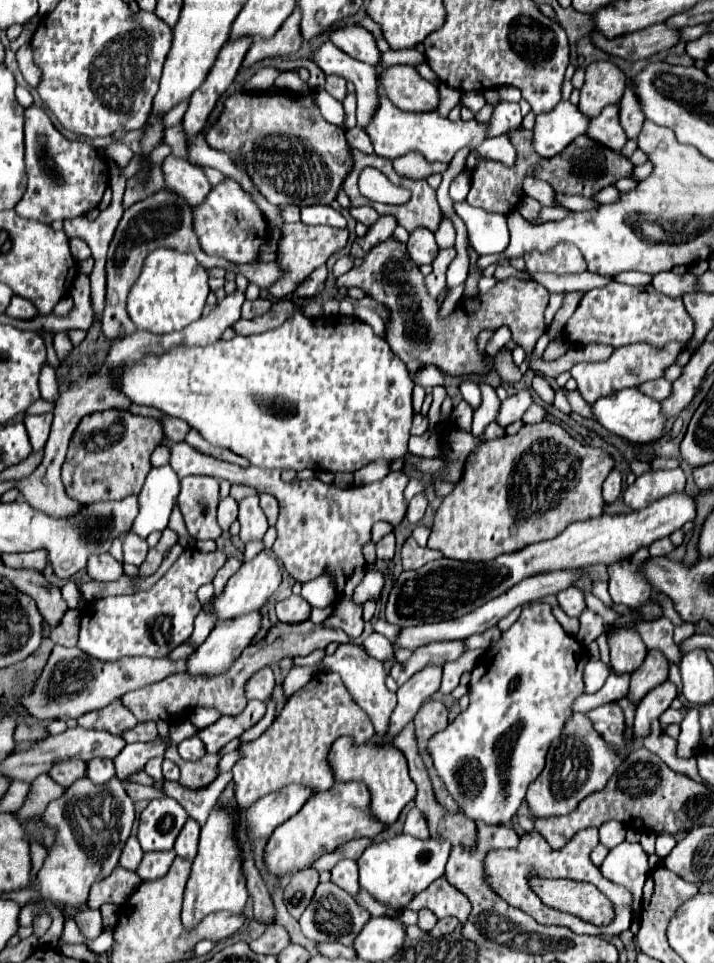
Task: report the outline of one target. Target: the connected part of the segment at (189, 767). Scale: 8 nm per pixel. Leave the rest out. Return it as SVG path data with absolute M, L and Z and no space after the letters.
M169 744L164 757L171 760L181 770L179 784L189 790L199 790L209 786L219 776L219 760L221 754L207 753L197 762L185 762L178 754L177 745Z

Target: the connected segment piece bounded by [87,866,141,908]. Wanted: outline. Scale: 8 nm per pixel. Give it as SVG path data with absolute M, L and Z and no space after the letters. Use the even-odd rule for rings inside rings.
M117 866L111 872L111 876L107 876L105 880L91 886L87 906L101 908L107 902L109 904L123 904L129 898L129 894L133 894L133 890L137 890L139 884L141 884L141 880L135 872Z

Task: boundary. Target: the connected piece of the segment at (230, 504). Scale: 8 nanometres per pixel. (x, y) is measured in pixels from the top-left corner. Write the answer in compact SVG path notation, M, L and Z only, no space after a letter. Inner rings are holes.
M229 496L229 498L223 498L219 502L219 512L217 512L217 518L219 518L219 524L221 528L225 528L225 531L229 530L229 526L237 520L238 517L238 503Z

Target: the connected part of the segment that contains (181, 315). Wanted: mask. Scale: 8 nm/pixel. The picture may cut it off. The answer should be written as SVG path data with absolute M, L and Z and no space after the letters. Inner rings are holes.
M157 248L145 258L143 270L129 292L127 314L137 330L147 330L153 334L183 330L203 314L203 306L209 294L207 278L207 270L195 260L193 254Z

